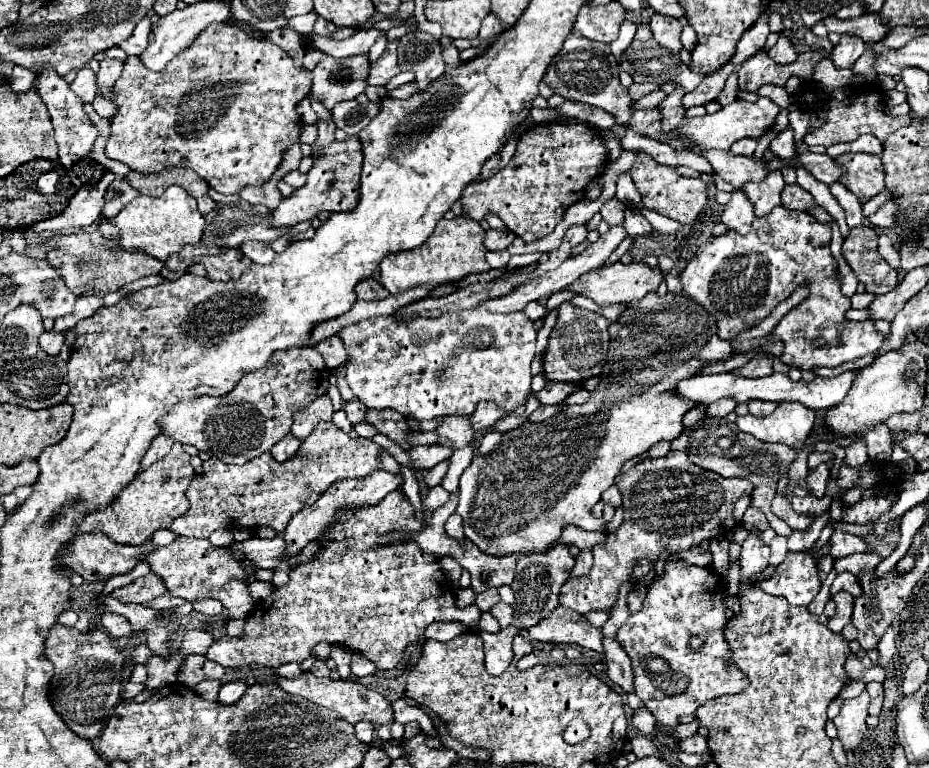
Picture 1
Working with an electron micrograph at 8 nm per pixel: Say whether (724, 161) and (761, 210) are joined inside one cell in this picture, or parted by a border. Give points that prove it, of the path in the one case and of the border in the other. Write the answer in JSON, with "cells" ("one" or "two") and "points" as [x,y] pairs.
{"cells":"two","points":[[741,189],[741,187],[743,185],[746,185],[748,182],[763,182],[772,172],[781,171]]}

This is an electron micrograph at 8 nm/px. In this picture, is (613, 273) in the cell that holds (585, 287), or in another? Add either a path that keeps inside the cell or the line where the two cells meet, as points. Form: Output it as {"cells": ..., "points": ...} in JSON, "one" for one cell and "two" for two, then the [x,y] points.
{"cells":"one","points":[[600,283]]}

